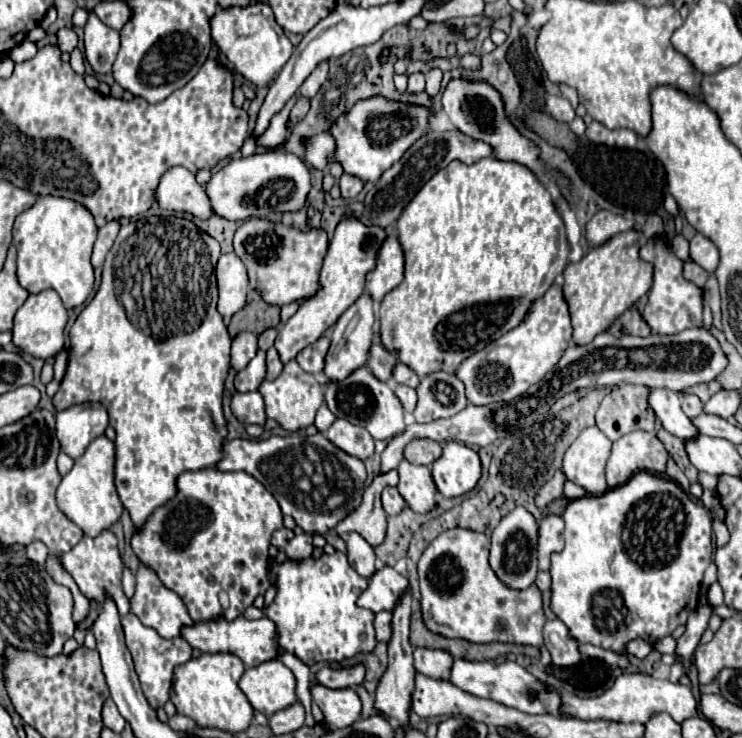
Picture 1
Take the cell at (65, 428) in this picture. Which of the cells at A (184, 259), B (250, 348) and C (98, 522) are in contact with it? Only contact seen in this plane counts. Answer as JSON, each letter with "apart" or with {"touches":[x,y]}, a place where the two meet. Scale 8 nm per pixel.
{"A":{"touches":[89,402]},"B":"apart","C":{"touches":[88,445]}}

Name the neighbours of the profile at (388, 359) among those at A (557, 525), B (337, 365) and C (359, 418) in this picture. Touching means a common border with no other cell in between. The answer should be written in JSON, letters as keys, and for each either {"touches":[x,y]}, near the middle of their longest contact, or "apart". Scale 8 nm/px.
{"A":"apart","B":{"touches":[368,351]},"C":{"touches":[375,376]}}

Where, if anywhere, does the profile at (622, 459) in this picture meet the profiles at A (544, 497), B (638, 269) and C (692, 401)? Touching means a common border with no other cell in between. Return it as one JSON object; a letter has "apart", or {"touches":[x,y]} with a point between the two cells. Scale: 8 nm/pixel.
{"A":"apart","B":"apart","C":"apart"}

